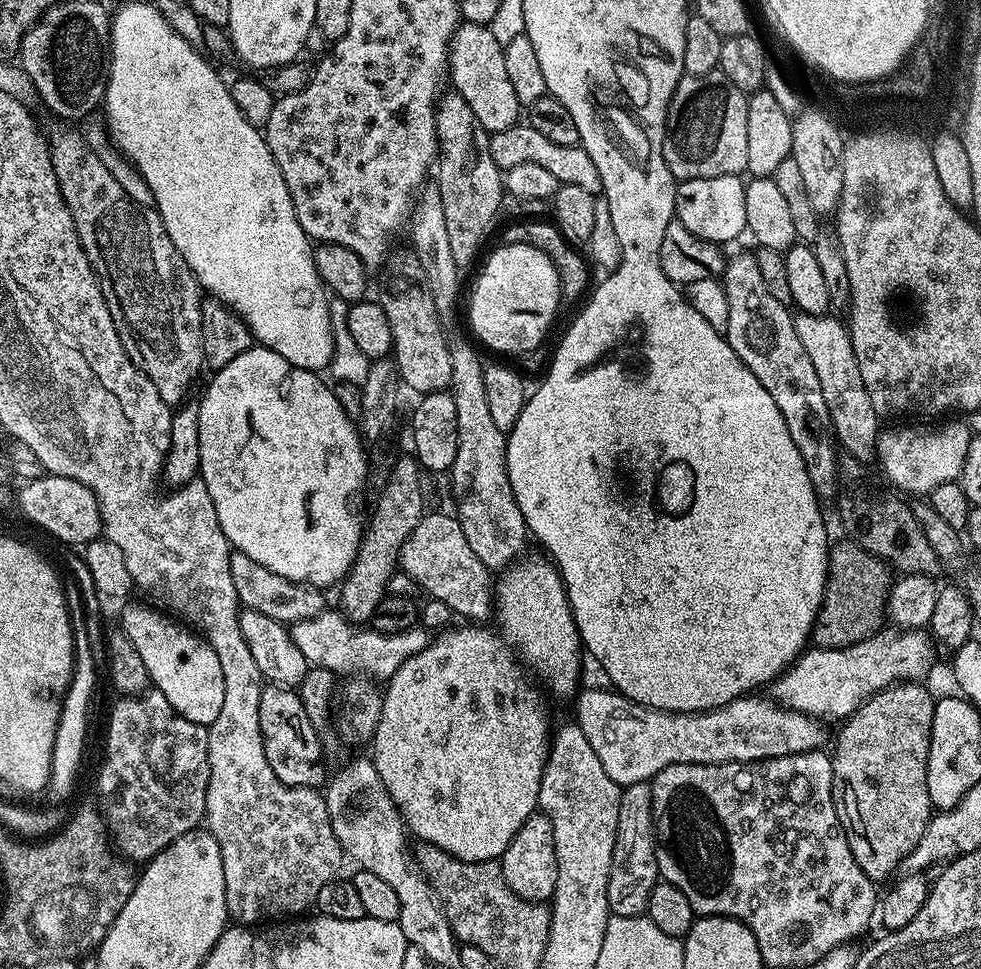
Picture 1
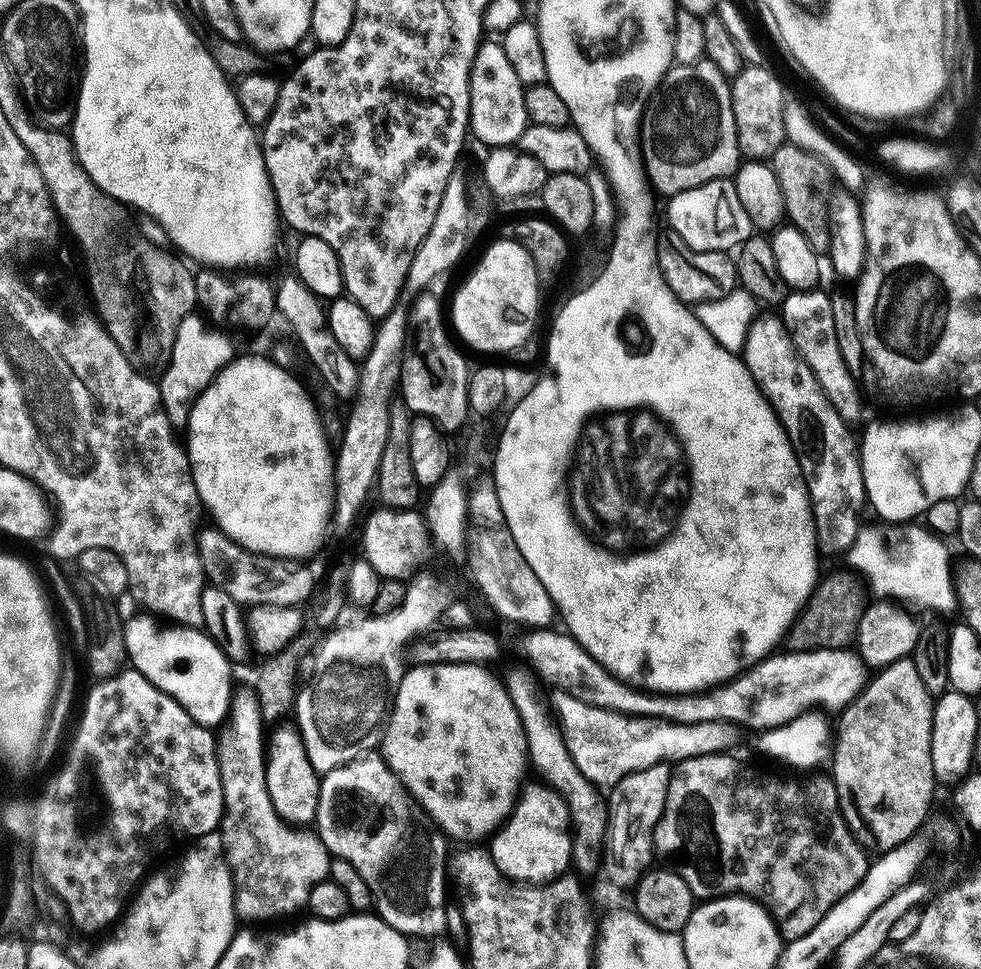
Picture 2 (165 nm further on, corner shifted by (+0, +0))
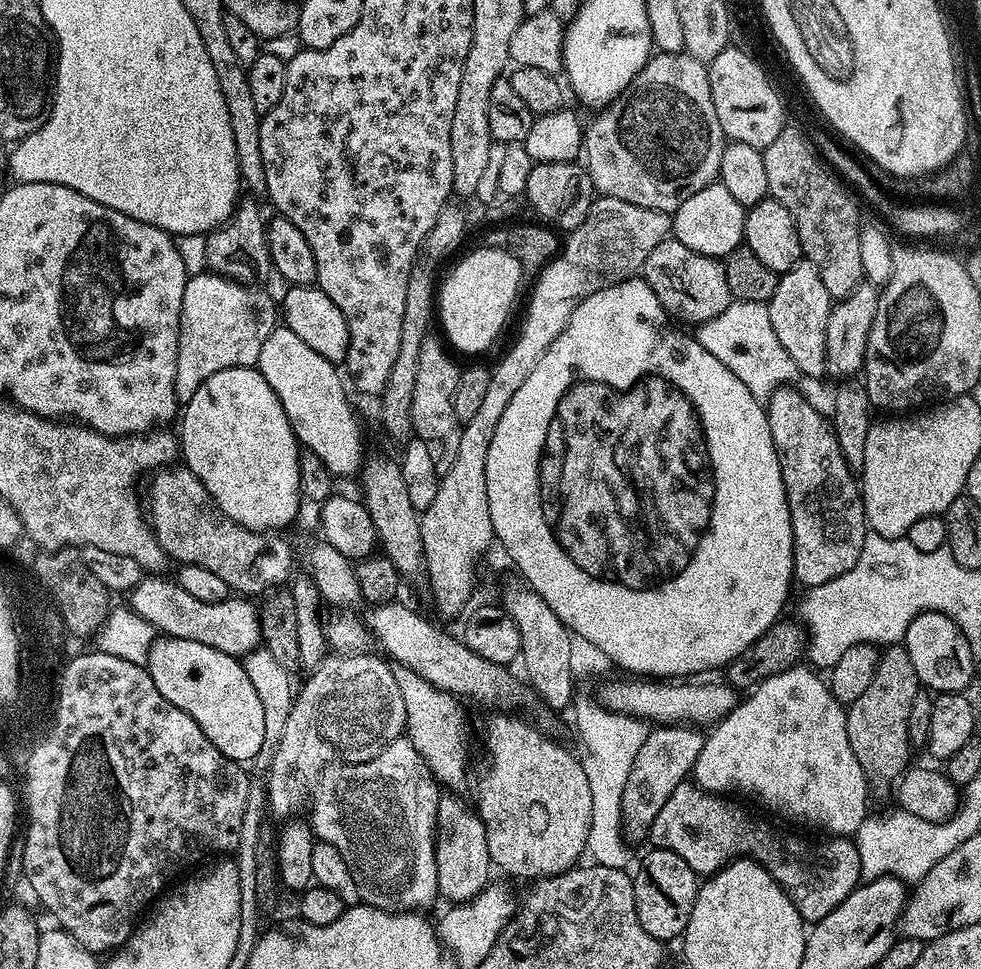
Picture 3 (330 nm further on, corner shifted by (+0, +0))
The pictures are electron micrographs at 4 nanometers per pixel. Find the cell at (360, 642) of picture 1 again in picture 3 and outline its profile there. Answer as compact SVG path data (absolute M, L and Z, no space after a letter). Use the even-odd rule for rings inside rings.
M148 574L130 593L131 611L150 622L157 633L165 637L186 638L202 642L222 653L243 658L261 645L260 616L257 607L249 599L229 596L219 603L204 603L190 595L175 580L167 580L164 574Z

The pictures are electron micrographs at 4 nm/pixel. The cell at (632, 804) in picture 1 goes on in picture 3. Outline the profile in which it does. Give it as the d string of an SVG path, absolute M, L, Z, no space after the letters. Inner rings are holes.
M656 726L649 731L646 742L642 742L642 750L638 750L638 758L634 758L634 766L630 766L630 778L626 778L626 790L622 790L620 824L624 827L624 838L629 845L637 846L636 844L648 840L650 826L654 818L658 818L658 810L666 806L666 798L670 798L670 794L674 794L676 787L689 779L695 760L703 748L705 737L705 733L696 726Z

